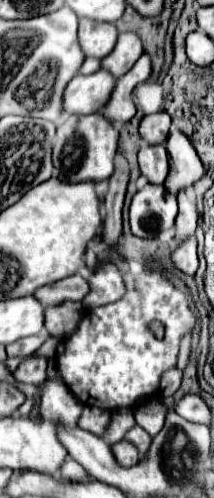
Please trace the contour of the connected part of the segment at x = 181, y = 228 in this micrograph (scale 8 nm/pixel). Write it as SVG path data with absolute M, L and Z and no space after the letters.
M182 189L178 193L178 205L180 205L180 211L178 211L178 217L176 217L176 241L182 241L186 239L188 235L194 235L196 231L196 225L198 225L198 207L194 203L194 199L190 195L186 195L186 189Z

